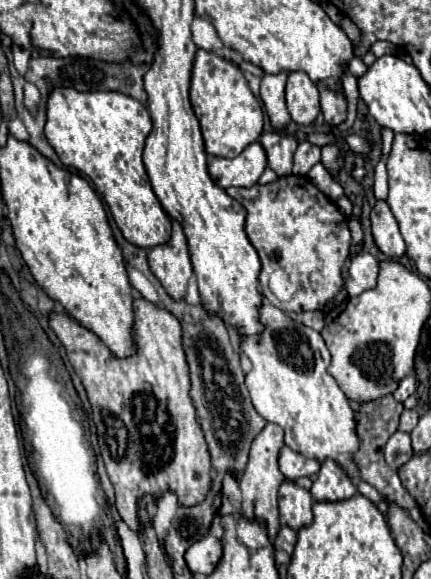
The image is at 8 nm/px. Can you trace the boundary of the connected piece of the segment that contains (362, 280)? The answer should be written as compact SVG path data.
M360 252L352 262L350 262L350 276L348 276L348 294L358 296L364 290L370 290L376 286L378 278L378 262L374 256Z

